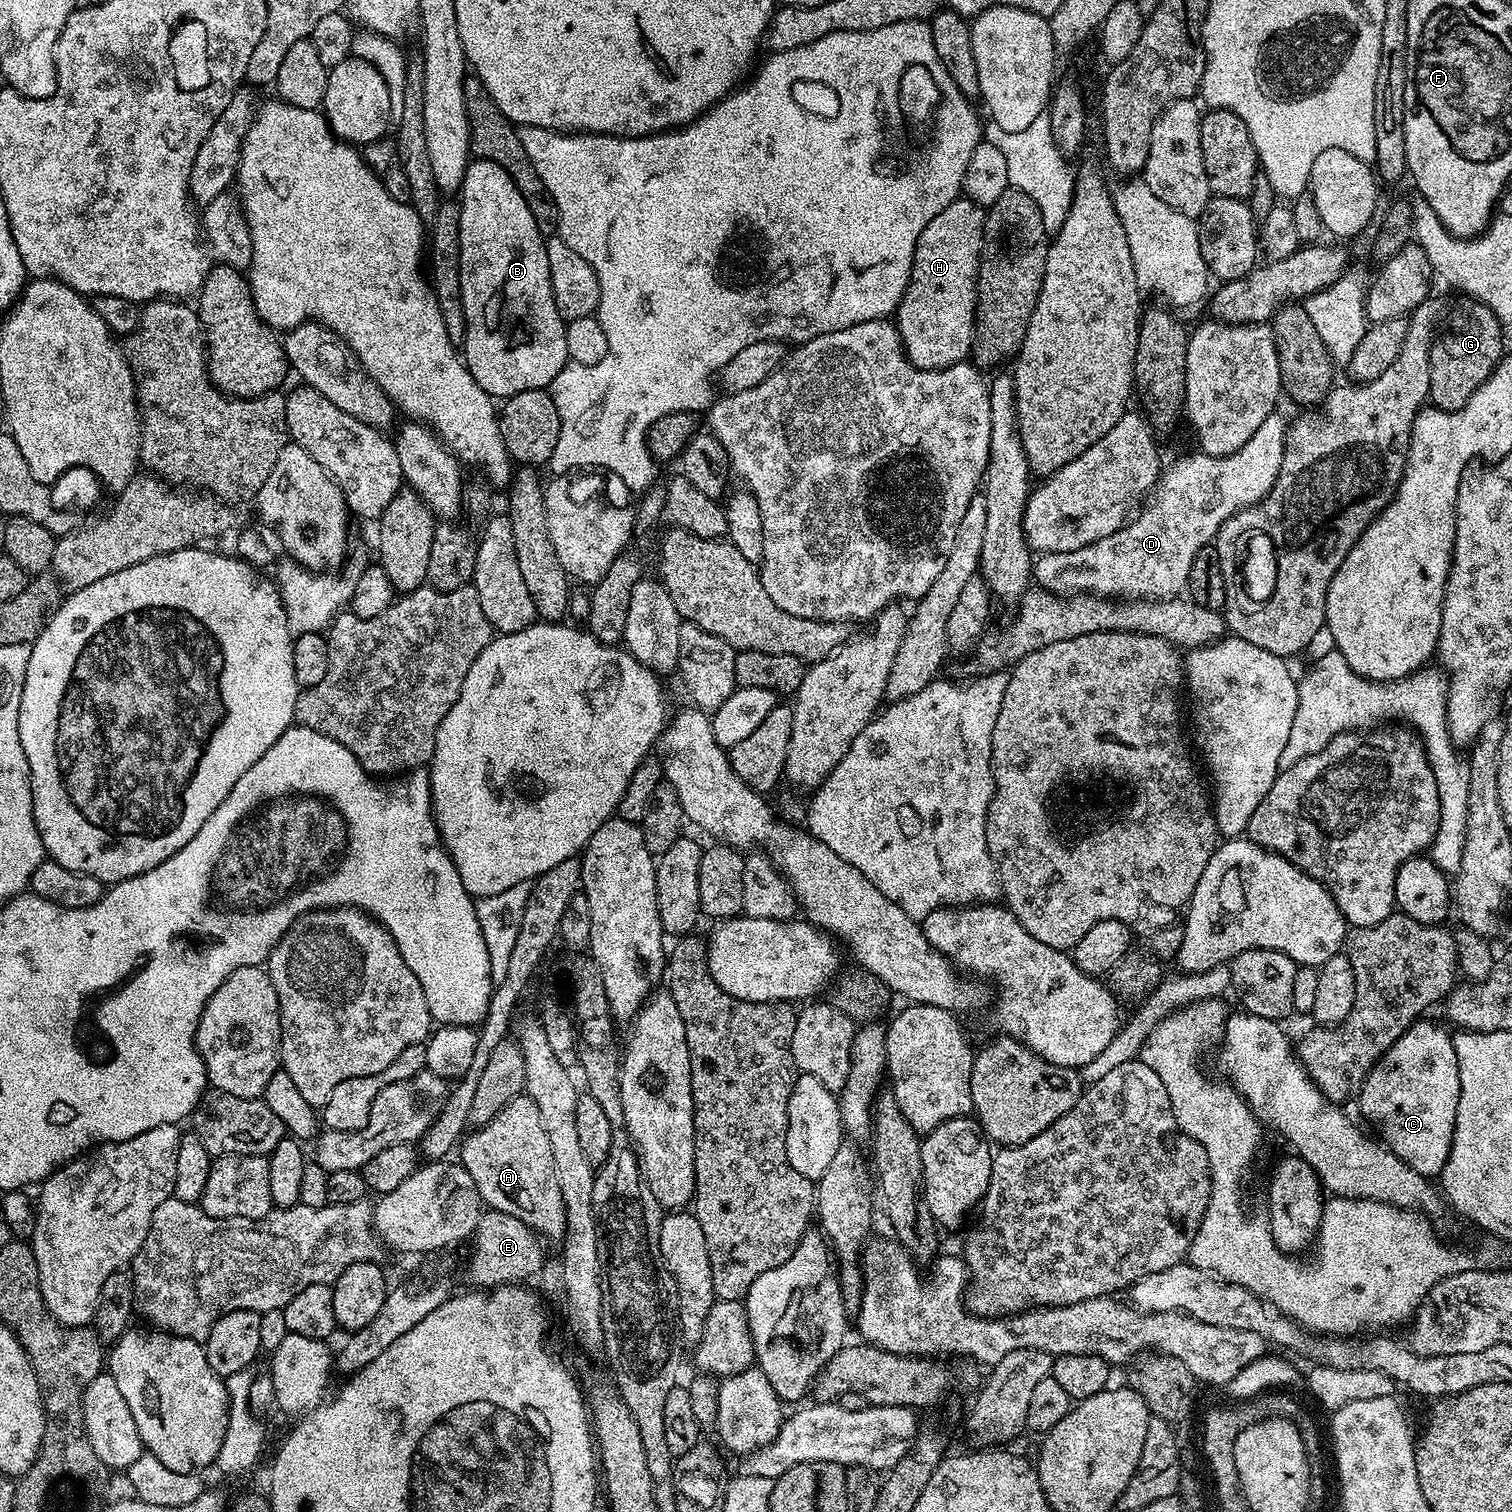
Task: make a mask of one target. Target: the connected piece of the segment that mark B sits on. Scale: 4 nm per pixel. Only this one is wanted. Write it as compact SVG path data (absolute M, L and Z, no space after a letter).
M473 159L469 163L464 175L464 186L458 193L460 205L460 285L462 286L462 306L466 314L464 327L464 342L462 345L462 359L470 370L474 382L486 390L486 394L493 398L507 398L514 394L522 394L522 390L535 388L547 389L558 378L564 365L569 363L566 350L566 322L558 314L558 306L554 306L554 294L550 286L550 262L546 262L546 238L538 230L538 222L534 222L534 214L530 214L530 206L526 206L526 198L514 186L514 178L498 166L498 162Z

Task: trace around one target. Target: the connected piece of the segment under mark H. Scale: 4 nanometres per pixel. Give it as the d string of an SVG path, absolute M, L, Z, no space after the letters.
M958 198L942 214L934 214L918 238L912 255L912 278L894 313L904 352L915 368L942 370L969 359L976 338L976 279L985 215L981 205Z

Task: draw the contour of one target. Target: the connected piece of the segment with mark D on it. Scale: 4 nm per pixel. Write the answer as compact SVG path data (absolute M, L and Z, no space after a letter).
M1273 414L1241 449L1229 456L1208 456L1194 450L1163 469L1158 487L1151 497L1148 512L1141 511L1123 528L1108 537L1098 538L1089 545L1069 553L1045 552L1034 560L1034 580L1046 592L1057 594L1095 594L1105 598L1139 598L1141 600L1171 600L1187 589L1190 566L1198 558L1198 550L1215 541L1218 530L1235 512L1250 508L1270 491L1282 470L1282 458L1288 441L1289 421Z

